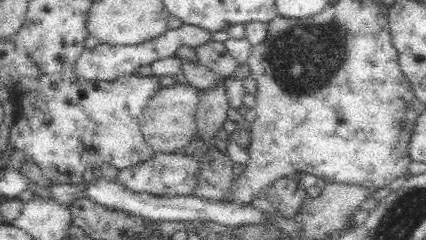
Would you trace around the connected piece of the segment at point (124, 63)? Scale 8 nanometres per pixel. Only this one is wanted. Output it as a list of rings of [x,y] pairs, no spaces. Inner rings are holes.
[[[183,24],[179,29],[168,29],[161,36],[155,37],[150,41],[145,41],[140,45],[111,46],[98,44],[92,49],[84,50],[77,58],[74,73],[76,73],[76,77],[83,77],[83,79],[87,79],[87,81],[113,81],[121,76],[134,73],[138,67],[149,65],[153,63],[153,61],[157,61],[157,59],[174,57],[177,53],[177,49],[179,49],[181,45],[188,45],[189,47],[195,48],[211,41],[209,31],[195,25]]]

